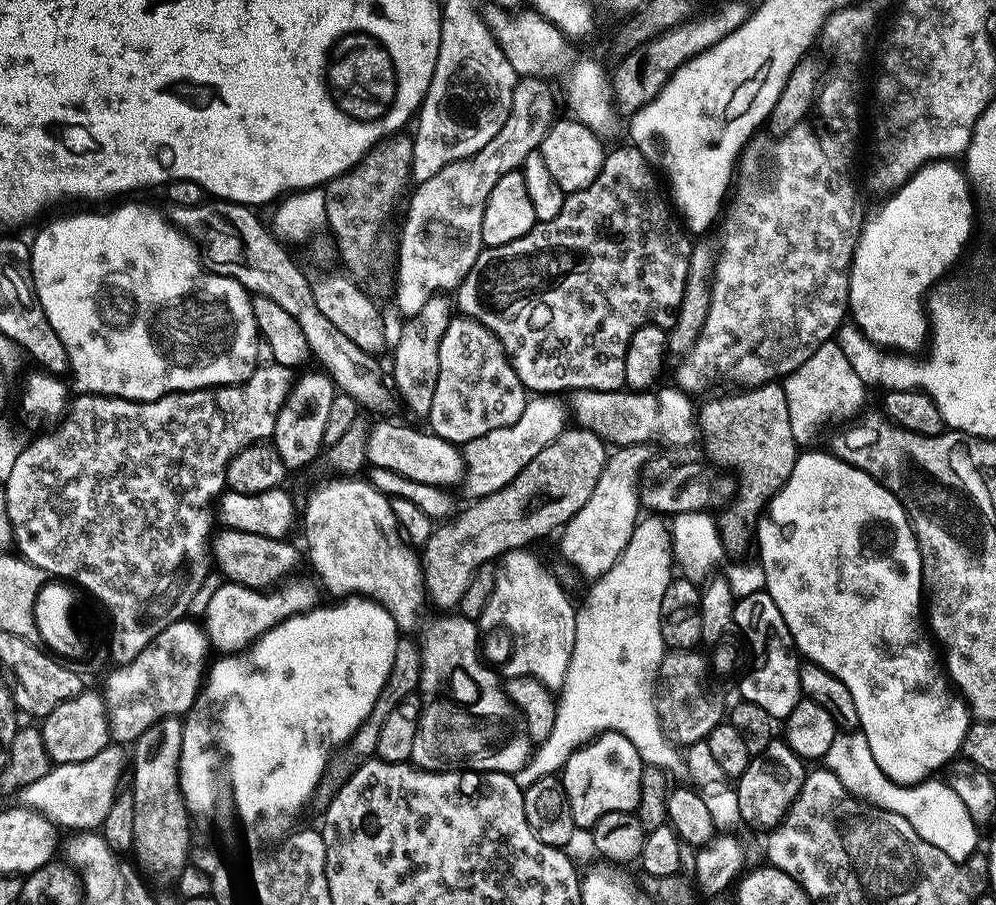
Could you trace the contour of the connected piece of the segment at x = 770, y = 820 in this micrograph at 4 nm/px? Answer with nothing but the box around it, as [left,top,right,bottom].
[735,739,805,828]

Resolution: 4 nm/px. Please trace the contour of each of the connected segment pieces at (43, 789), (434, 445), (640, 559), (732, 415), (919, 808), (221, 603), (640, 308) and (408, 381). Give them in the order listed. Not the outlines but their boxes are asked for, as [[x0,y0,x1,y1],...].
[[22,746,125,830],[366,418,464,486],[514,514,682,790],[698,383,798,554],[822,730,980,864],[202,580,317,654],[455,147,694,394],[390,294,453,418]]

